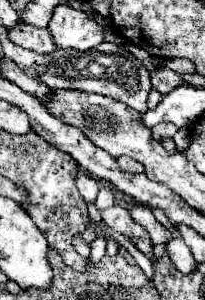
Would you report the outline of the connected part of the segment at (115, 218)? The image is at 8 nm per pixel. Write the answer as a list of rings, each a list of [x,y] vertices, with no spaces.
[[[120,204],[106,208],[100,212],[102,214],[102,222],[108,224],[112,230],[116,230],[118,234],[130,238],[138,250],[144,250],[144,254],[148,258],[152,258],[152,244],[148,234],[130,218],[130,212],[126,208],[122,208]]]

